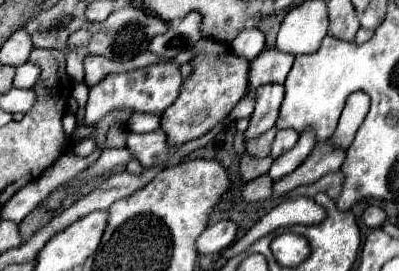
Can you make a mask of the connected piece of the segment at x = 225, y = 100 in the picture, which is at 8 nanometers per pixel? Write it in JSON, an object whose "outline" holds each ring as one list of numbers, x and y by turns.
{"outline":[[201,39,195,43,195,47,191,47,191,51,195,53,189,61,193,71,183,81,175,103,169,105,161,115,161,129,165,131,167,145,171,149,177,149,193,139,199,139,207,135,215,125,223,123,247,91,249,63,247,59,235,57,229,45,215,39]]}

